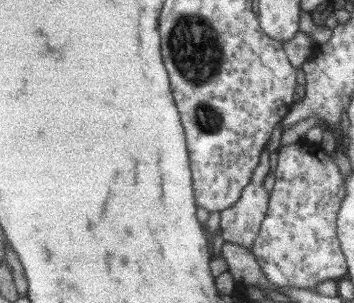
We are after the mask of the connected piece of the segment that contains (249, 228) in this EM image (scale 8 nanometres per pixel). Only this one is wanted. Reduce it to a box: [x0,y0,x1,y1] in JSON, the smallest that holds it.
[219,160,269,249]

